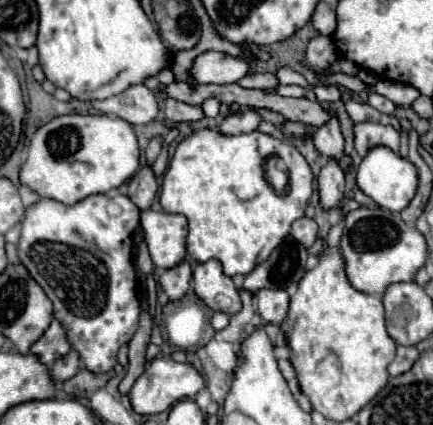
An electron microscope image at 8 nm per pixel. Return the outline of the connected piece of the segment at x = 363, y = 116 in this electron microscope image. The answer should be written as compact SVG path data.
M350 101L346 103L346 111L350 115L350 119L354 123L360 123L360 121L376 121L376 123L382 123L382 125L392 125L400 131L400 123L394 115L386 115L386 113L380 113L376 109L372 109L370 105L366 103L360 103L360 101Z

